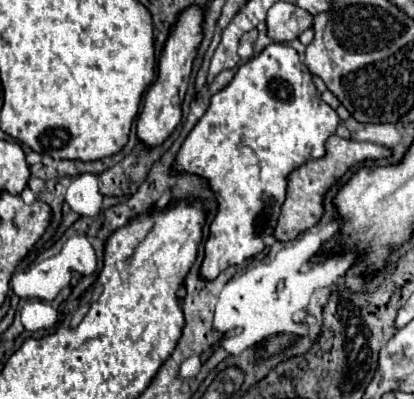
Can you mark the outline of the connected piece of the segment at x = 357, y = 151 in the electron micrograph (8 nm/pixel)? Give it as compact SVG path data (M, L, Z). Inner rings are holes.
M330 136L326 140L326 154L322 158L308 160L288 174L286 200L280 208L278 224L274 228L274 238L286 242L286 240L296 238L306 228L312 228L322 216L322 196L350 166L354 166L356 162L362 162L362 160L378 160L378 158L386 158L386 156L390 156L390 150L386 146L380 146L374 142L354 142L354 140L344 140L340 136Z

